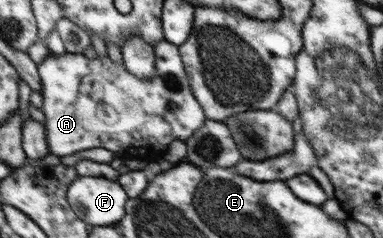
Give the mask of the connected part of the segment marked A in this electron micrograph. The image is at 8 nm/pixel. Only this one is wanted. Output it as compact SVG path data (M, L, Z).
M161 40L153 45L153 49L155 50L154 65L156 65L156 77L146 79L146 81L128 73L124 64L118 65L118 63L114 63L109 56L102 58L98 56L96 59L88 59L82 53L74 54L73 52L66 52L58 55L50 54L41 64L37 65L38 74L40 80L42 80L42 96L44 97L44 102L41 110L46 118L44 132L46 132L46 142L49 144L49 154L63 157L76 154L76 152L80 152L81 150L88 150L89 148L106 148L106 150L118 152L118 156L142 156L142 160L162 160L162 156L166 156L167 154L167 148L170 148L170 143L174 140L185 142L190 136L194 135L194 132L198 131L198 128L202 127L202 124L205 123L207 118L202 107L200 107L200 104L191 92L188 76L186 75L179 53L179 46L166 40Z

